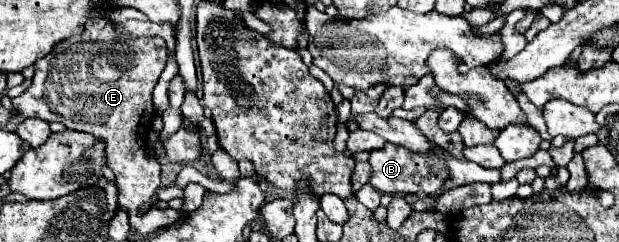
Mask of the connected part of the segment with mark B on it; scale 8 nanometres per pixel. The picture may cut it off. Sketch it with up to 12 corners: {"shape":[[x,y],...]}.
{"shape":[[387,143],[371,151],[379,193],[435,193],[447,179],[435,153]]}

